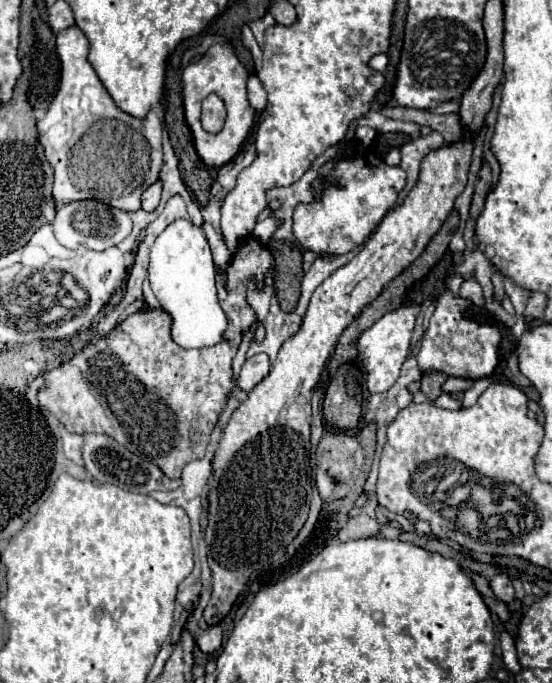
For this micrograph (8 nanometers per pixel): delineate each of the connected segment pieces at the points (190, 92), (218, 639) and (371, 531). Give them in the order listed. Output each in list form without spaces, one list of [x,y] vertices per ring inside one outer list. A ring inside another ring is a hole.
[[[214,44],[214,46],[210,46],[210,50],[198,62],[186,66],[186,70],[182,74],[186,120],[188,120],[188,126],[190,126],[192,134],[194,134],[196,152],[204,160],[206,166],[224,166],[224,164],[228,164],[238,154],[242,142],[246,140],[246,136],[248,136],[248,132],[250,132],[250,128],[254,124],[254,108],[250,106],[250,102],[246,98],[246,80],[248,80],[248,72],[240,64],[240,60],[234,54],[230,44]],[[212,92],[220,94],[220,98],[224,100],[224,104],[228,108],[226,124],[224,124],[222,132],[218,132],[218,134],[208,134],[200,126],[200,104]]]
[[[208,626],[198,636],[198,646],[204,654],[214,654],[222,646],[222,628],[220,626]]]
[[[358,514],[358,516],[350,516],[344,522],[344,526],[338,532],[338,538],[346,542],[346,540],[356,540],[356,538],[370,538],[370,536],[376,536],[378,532],[380,532],[380,526],[374,518],[366,514]]]

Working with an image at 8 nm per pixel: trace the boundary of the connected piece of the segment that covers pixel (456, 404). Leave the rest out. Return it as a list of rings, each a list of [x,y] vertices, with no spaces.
[[[443,392],[436,400],[433,401],[435,406],[449,410],[458,410],[462,404],[458,399],[455,399],[450,394]]]

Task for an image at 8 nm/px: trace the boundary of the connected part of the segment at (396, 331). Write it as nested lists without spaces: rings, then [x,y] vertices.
[[[420,304],[400,306],[400,308],[384,314],[372,328],[368,328],[360,336],[360,340],[358,340],[358,358],[364,364],[368,390],[372,394],[374,392],[386,392],[398,380],[400,368],[402,368],[402,364],[408,356],[410,338],[412,338],[412,330],[416,326],[416,316],[418,314],[420,314]]]

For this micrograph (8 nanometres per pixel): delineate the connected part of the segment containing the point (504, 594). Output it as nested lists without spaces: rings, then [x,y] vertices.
[[[504,574],[494,576],[490,580],[490,588],[492,588],[492,592],[496,594],[498,600],[502,600],[502,602],[514,600],[514,588],[512,588],[512,582],[510,582],[508,576],[504,576]]]

